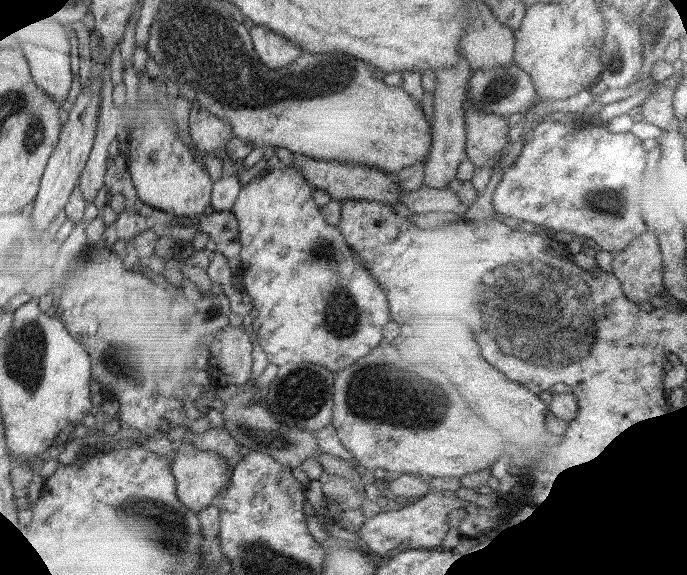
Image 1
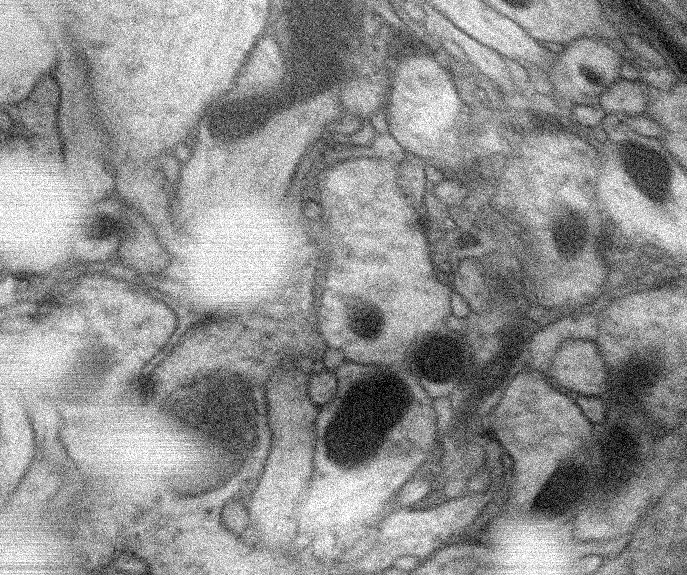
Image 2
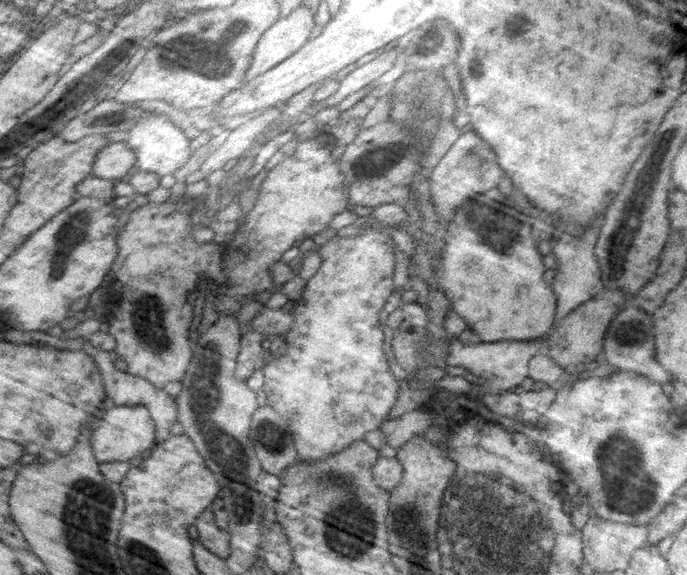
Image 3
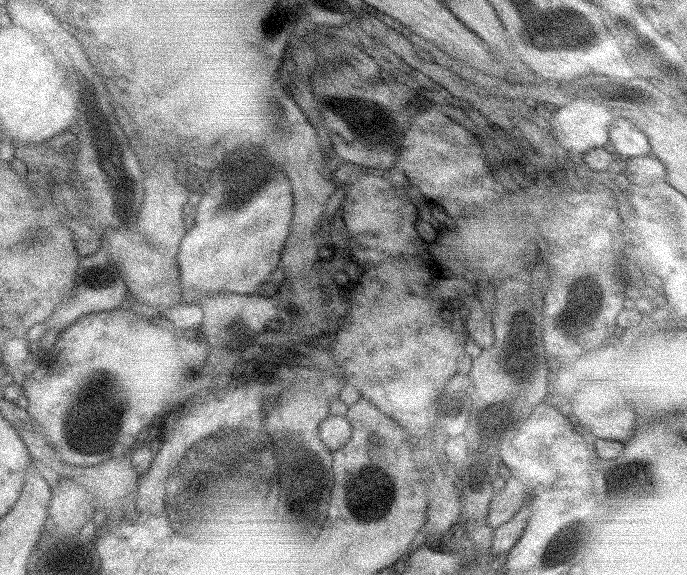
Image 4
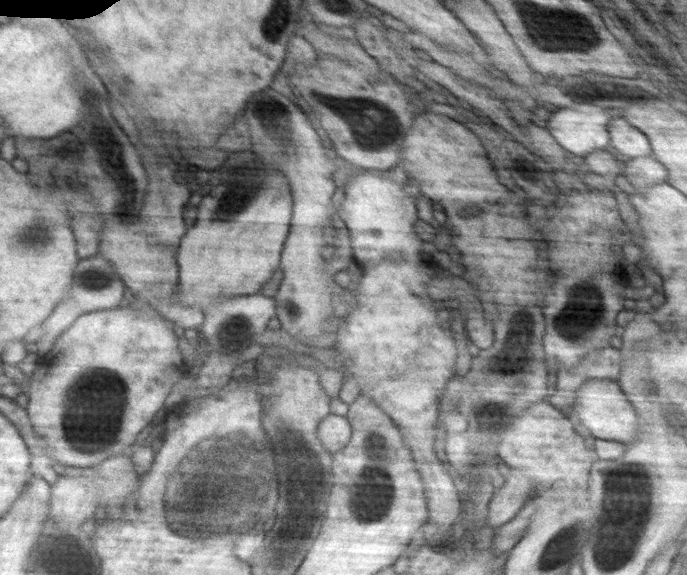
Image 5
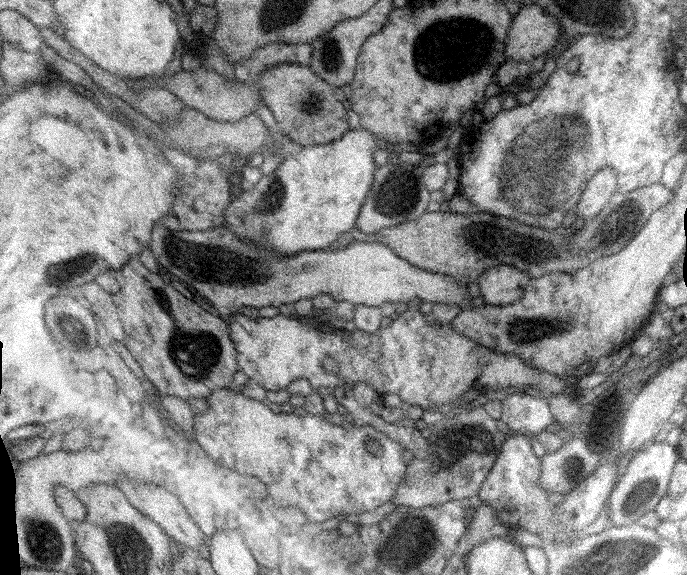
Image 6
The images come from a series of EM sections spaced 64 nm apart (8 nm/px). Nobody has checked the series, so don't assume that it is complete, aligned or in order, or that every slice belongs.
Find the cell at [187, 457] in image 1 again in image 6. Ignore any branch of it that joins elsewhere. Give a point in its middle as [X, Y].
[499, 566]

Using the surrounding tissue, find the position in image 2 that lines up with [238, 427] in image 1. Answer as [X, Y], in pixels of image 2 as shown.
[513, 347]

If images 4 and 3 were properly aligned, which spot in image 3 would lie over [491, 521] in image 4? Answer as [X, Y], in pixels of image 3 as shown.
[226, 552]

